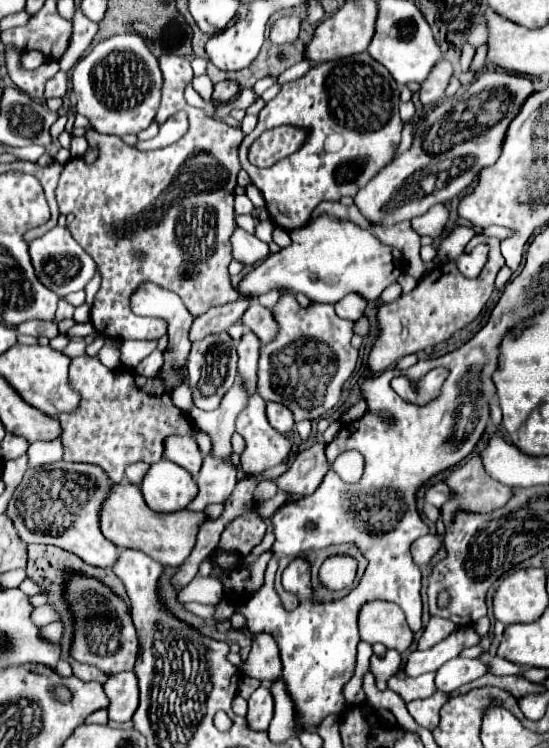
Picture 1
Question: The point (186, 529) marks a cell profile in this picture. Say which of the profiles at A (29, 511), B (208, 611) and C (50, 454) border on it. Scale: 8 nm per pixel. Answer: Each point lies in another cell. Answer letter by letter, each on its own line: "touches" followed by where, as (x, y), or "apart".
A: touches (99, 522)
B: apart
C: apart

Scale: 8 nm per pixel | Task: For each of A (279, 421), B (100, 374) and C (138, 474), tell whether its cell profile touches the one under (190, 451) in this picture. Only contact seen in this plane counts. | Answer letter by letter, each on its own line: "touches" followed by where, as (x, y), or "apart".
A: apart
B: touches (171, 435)
C: apart

